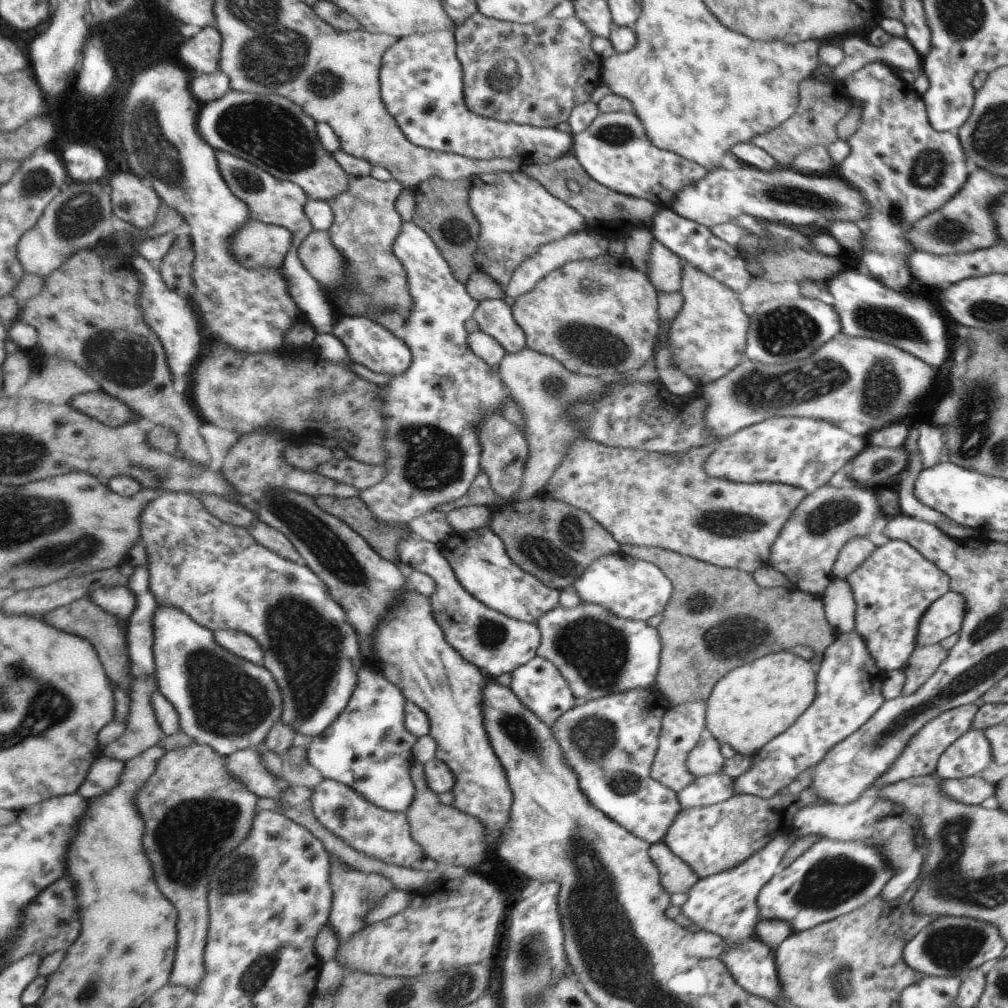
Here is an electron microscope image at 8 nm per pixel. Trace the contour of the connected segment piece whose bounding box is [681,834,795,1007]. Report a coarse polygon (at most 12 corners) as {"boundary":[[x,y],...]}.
{"boundary":[[794,834],[698,879],[681,912],[723,938],[737,984],[778,1007],[776,949],[757,896]]}

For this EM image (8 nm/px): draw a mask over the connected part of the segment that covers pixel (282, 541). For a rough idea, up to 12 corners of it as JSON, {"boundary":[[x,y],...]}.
{"boundary":[[259,520],[252,532],[262,545],[297,563],[305,558],[277,528]]}

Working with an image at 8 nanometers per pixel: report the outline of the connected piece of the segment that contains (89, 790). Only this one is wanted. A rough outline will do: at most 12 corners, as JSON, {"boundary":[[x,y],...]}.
{"boundary":[[102,756],[80,794],[109,795],[121,786],[128,762]]}

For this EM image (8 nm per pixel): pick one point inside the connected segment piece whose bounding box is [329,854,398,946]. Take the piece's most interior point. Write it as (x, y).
(357, 893)

